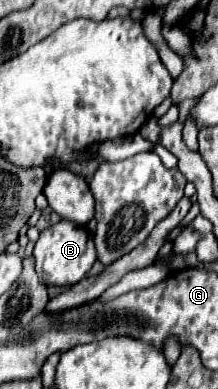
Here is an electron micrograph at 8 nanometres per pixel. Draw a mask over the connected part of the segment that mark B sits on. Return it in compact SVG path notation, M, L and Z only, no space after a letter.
M65 220L57 222L41 232L41 236L35 244L33 256L37 262L39 280L47 286L73 286L73 284L77 284L79 280L83 280L87 276L93 262L97 260L91 234L85 228L77 228L75 224L65 222Z

